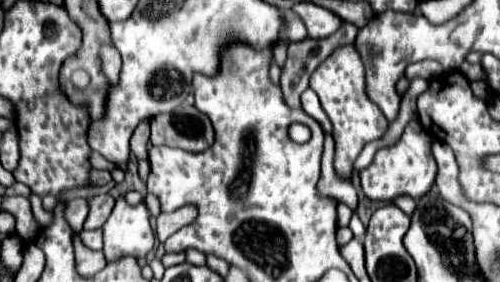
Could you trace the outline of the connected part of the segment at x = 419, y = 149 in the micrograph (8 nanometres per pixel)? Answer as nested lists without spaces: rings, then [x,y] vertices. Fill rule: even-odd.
[[[413,118],[403,136],[389,148],[381,148],[375,154],[375,160],[371,162],[369,168],[361,170],[361,186],[367,198],[371,200],[395,200],[397,196],[411,196],[411,198],[421,198],[427,192],[435,188],[435,176],[437,176],[437,162],[431,154],[431,136],[423,130],[417,118]]]

